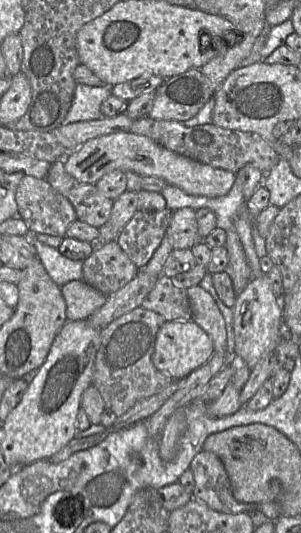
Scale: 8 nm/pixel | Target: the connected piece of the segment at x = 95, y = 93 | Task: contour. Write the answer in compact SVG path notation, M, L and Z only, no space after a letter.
M77 84L71 107L63 124L99 119L101 117L100 105L111 95L111 86L96 87Z

